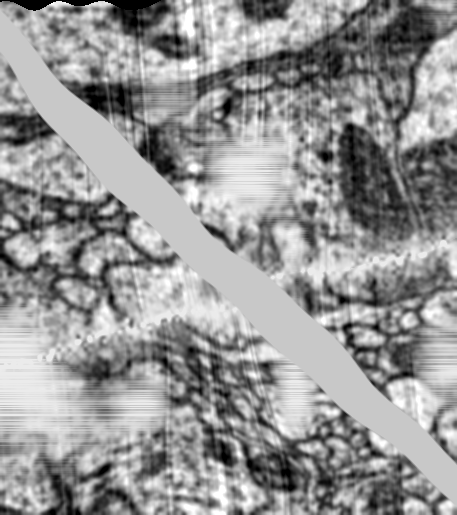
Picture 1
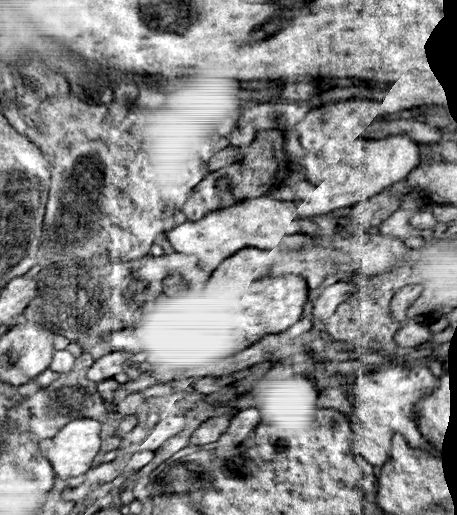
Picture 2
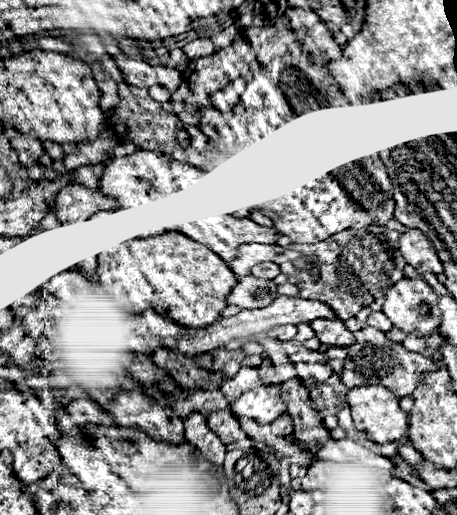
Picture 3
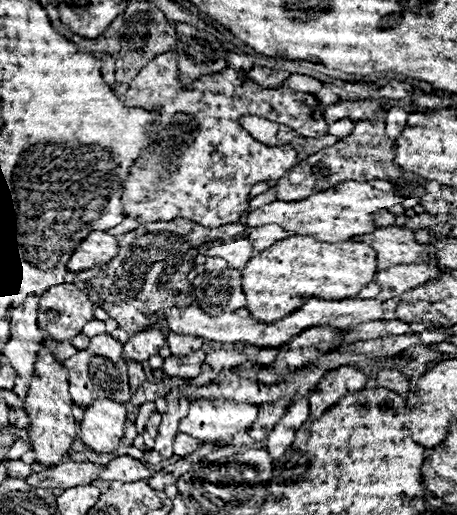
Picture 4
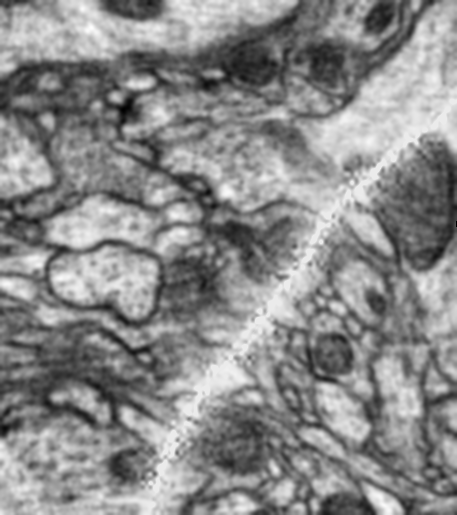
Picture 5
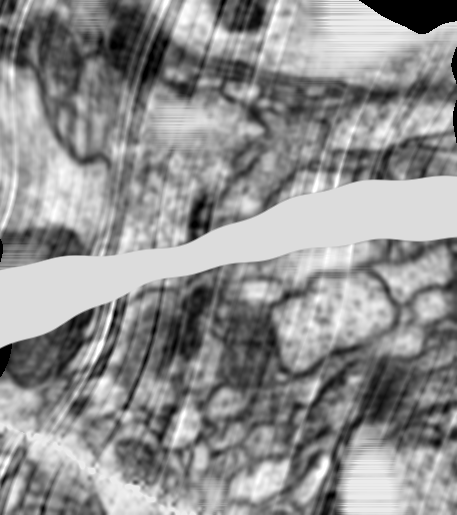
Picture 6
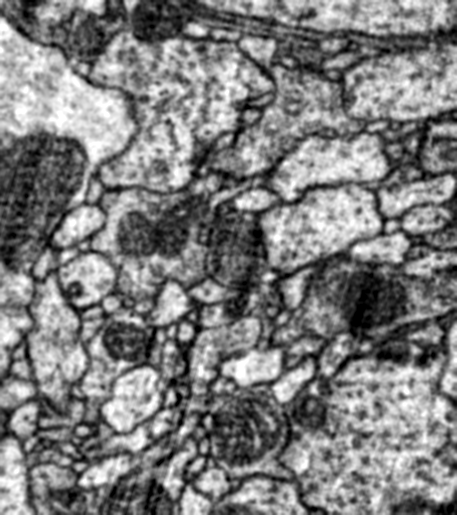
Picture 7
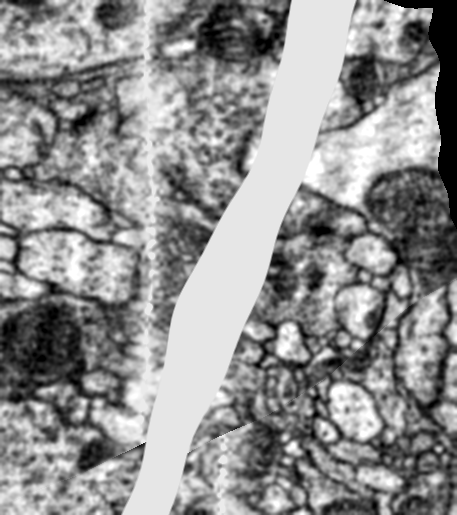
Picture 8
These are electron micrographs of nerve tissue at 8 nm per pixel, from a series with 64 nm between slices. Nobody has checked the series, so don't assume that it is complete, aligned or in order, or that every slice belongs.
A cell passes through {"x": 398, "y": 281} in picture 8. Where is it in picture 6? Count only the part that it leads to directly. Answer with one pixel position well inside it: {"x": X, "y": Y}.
{"x": 53, "y": 393}

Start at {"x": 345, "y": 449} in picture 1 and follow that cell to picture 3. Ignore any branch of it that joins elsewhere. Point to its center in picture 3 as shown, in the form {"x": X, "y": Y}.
{"x": 306, "y": 430}

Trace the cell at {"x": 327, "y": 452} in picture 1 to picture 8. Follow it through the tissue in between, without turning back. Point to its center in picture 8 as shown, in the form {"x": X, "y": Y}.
{"x": 228, "y": 418}

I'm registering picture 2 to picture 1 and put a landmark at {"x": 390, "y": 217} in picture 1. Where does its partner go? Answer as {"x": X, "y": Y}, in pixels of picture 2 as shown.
{"x": 62, "y": 236}

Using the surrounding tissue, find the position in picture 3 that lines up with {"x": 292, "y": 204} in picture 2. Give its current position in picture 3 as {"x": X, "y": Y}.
{"x": 117, "y": 162}

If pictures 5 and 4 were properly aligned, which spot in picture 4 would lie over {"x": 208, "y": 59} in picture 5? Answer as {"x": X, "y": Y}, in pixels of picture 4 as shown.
{"x": 246, "y": 45}

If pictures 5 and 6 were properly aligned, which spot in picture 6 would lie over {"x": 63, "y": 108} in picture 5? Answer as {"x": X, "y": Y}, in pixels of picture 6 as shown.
{"x": 310, "y": 108}

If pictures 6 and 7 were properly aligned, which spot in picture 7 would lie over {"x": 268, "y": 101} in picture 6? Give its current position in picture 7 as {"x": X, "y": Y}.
{"x": 282, "y": 57}

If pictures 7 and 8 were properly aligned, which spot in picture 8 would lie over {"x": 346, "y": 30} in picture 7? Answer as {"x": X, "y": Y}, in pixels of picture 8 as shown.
{"x": 53, "y": 78}

